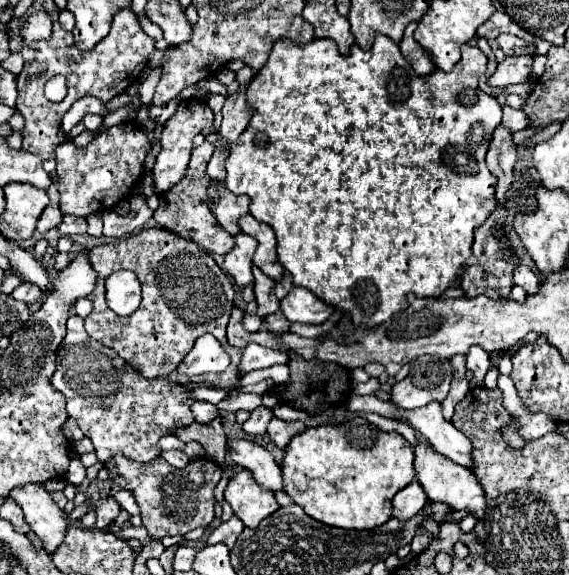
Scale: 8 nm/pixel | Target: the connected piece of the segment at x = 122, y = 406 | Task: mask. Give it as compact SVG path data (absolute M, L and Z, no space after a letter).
M80 316L68 318L66 338L58 346L58 354L56 354L56 372L52 376L52 386L66 396L68 416L74 418L80 430L84 432L84 436L92 440L96 448L96 456L102 462L110 460L116 452L122 452L126 458L132 458L138 462L150 462L162 452L158 446L158 440L162 436L176 434L178 428L194 422L194 416L190 410L194 398L188 386L174 384L166 378L152 378L152 380L142 378L142 374L138 374L134 366L130 364L126 366L124 360L118 354L114 354L114 350L90 338L84 330L84 320Z

